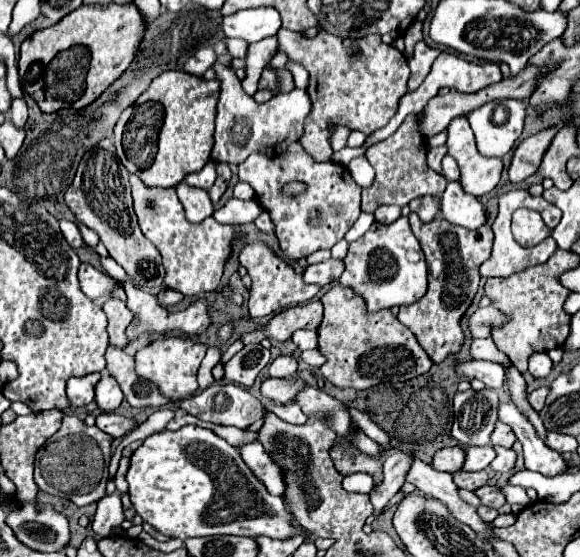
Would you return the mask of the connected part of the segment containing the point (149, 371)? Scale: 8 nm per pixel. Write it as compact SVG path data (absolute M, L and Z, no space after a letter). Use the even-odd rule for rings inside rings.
M161 337L147 347L139 349L135 355L135 371L141 379L147 379L157 385L159 393L169 401L181 401L197 391L197 369L205 357L207 347L193 343L191 339L179 337Z

